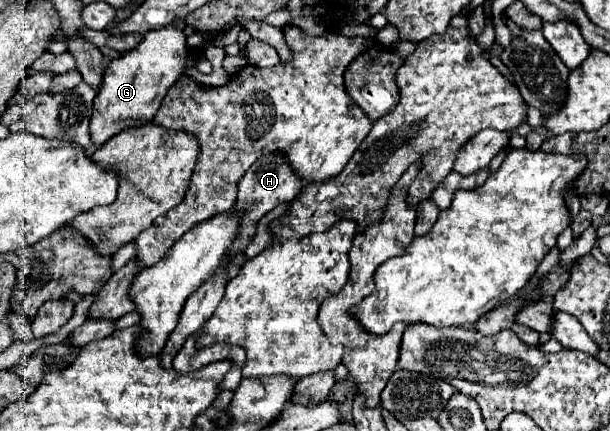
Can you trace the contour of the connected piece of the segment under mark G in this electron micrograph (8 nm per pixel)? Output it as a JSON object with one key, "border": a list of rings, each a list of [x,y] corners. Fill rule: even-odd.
{"border":[[[175,18],[169,26],[145,32],[143,40],[133,50],[127,50],[109,62],[103,72],[101,90],[93,102],[91,140],[95,146],[101,146],[121,130],[147,122],[155,116],[169,86],[173,86],[173,82],[185,72],[187,44],[183,28],[185,20]]]}

